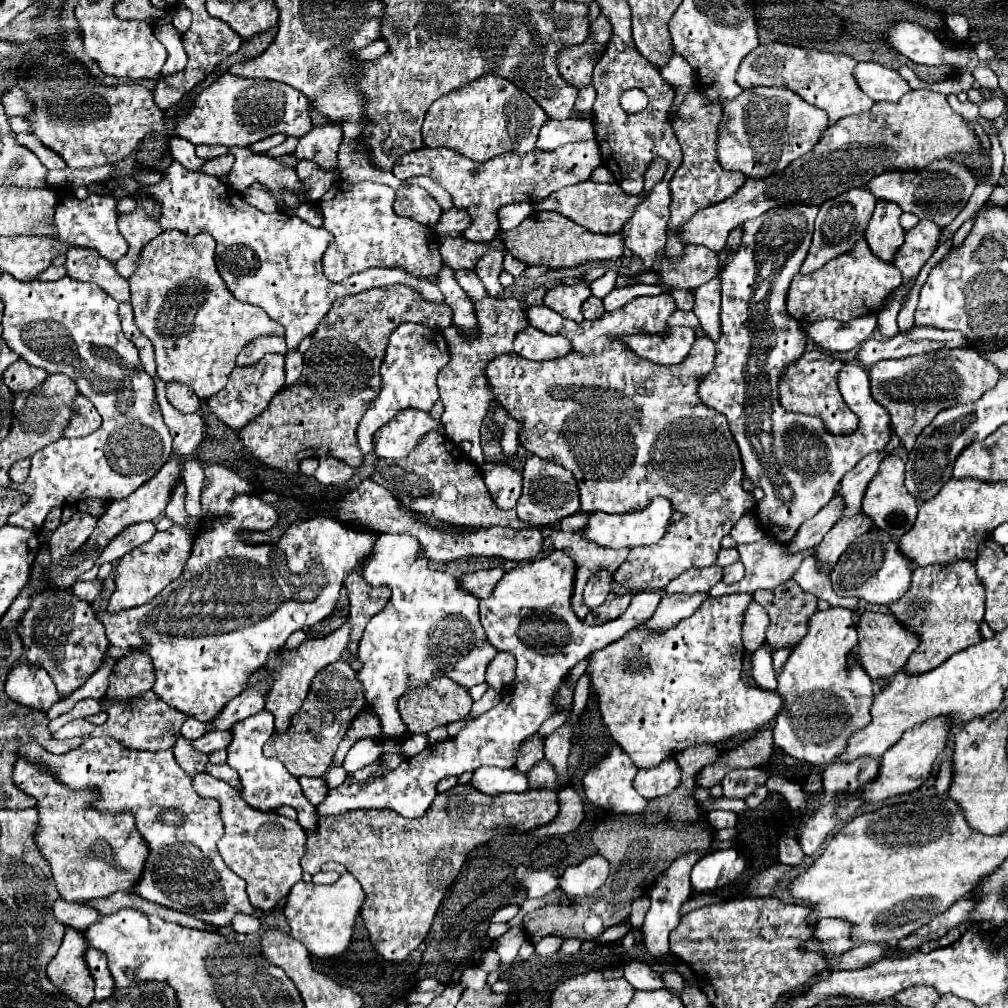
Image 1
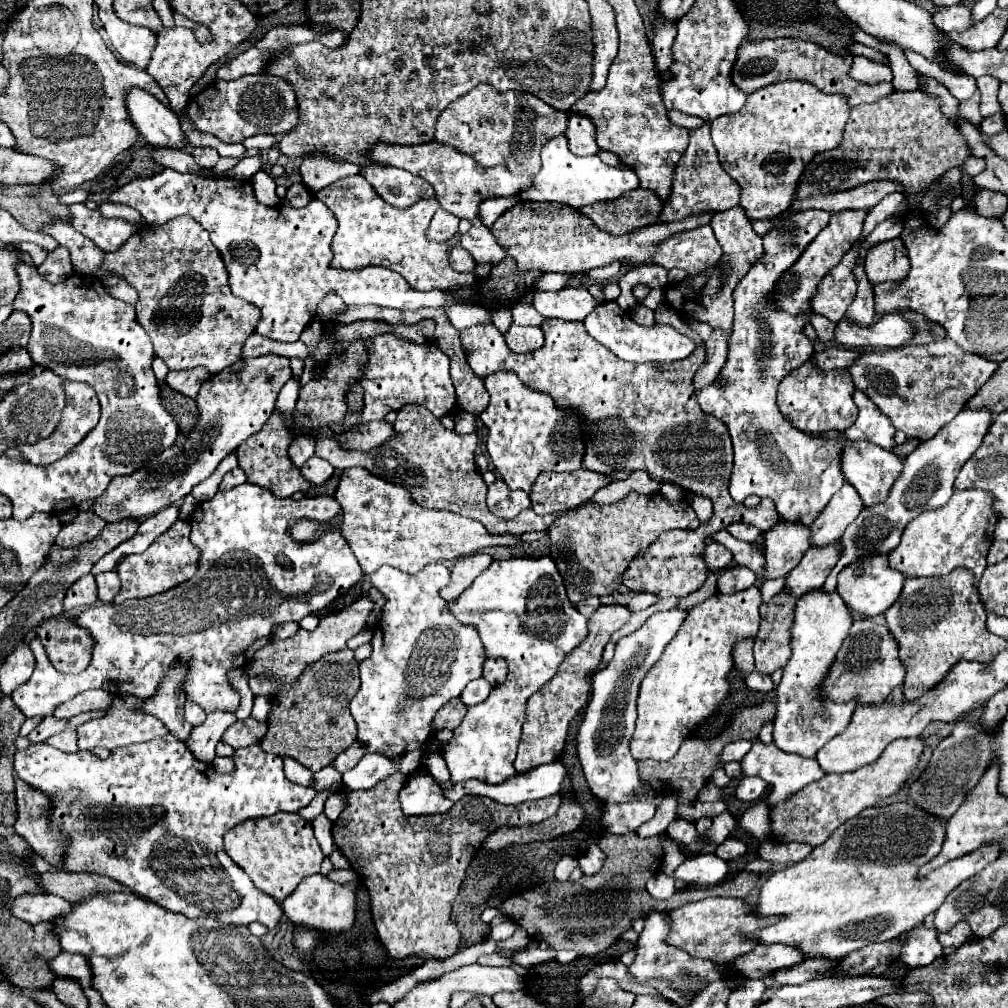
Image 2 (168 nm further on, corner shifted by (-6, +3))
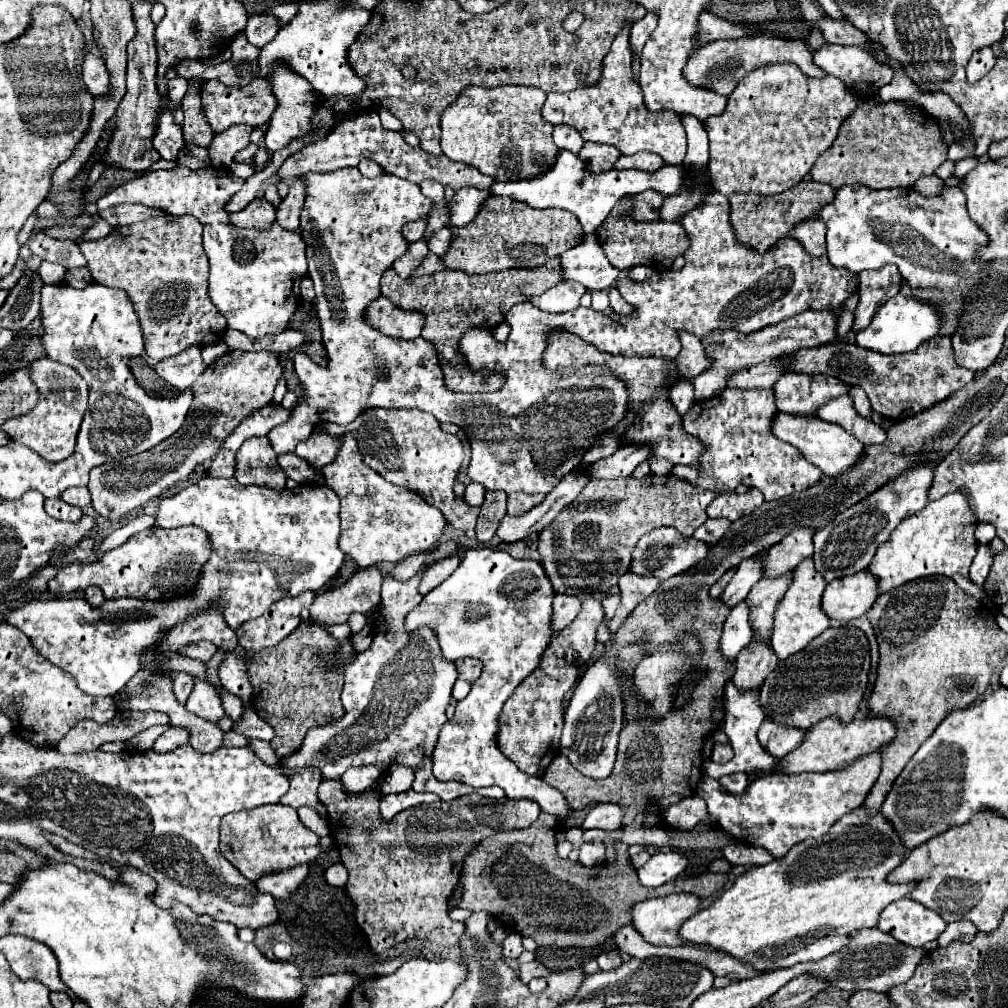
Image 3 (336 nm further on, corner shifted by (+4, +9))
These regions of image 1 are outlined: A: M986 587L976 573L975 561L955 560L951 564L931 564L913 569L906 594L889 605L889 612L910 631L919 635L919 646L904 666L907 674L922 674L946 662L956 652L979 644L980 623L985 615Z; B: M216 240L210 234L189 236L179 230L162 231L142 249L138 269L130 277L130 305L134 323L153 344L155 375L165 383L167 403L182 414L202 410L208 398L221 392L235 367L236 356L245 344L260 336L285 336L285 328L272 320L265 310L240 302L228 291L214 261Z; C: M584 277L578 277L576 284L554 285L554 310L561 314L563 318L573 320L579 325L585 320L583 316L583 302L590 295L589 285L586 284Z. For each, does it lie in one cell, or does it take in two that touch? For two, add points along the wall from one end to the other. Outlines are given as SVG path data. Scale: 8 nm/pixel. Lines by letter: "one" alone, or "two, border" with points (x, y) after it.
A: one
B: two, border (165, 383), (184, 383), (202, 403)
C: one

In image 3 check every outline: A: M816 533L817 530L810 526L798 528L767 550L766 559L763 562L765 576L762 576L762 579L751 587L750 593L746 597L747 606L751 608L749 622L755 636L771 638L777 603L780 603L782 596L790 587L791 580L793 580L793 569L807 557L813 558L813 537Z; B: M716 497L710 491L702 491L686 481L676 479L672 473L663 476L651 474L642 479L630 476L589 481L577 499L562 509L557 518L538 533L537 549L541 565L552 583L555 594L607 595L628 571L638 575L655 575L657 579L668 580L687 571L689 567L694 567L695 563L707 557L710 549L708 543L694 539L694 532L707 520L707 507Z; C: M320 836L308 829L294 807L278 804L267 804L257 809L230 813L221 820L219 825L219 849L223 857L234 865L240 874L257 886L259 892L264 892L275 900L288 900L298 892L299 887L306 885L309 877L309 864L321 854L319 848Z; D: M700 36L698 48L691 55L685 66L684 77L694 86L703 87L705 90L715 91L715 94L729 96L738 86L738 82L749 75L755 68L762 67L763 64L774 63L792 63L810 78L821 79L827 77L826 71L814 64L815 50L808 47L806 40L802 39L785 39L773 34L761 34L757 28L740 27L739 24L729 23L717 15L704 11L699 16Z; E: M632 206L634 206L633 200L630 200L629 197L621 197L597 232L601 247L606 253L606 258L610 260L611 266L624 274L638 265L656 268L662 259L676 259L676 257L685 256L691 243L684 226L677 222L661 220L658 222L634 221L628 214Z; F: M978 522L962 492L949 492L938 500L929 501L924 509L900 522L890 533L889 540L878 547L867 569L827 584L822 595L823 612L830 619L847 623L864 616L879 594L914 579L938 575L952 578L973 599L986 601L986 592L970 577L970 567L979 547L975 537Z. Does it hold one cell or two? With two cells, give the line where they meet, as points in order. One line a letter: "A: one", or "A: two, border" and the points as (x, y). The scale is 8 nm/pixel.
A: two, border (792, 570), (787, 570), (775, 577), (765, 576)
B: two, border (693, 536), (686, 536), (668, 525), (649, 530), (637, 541), (629, 570)
C: two, border (308, 864), (302, 863), (286, 870), (266, 873), (255, 884)
D: two, border (759, 33), (752, 33), (737, 38), (720, 38), (700, 45)
E: one
F: two, border (866, 569), (877, 581), (877, 591), (879, 593)

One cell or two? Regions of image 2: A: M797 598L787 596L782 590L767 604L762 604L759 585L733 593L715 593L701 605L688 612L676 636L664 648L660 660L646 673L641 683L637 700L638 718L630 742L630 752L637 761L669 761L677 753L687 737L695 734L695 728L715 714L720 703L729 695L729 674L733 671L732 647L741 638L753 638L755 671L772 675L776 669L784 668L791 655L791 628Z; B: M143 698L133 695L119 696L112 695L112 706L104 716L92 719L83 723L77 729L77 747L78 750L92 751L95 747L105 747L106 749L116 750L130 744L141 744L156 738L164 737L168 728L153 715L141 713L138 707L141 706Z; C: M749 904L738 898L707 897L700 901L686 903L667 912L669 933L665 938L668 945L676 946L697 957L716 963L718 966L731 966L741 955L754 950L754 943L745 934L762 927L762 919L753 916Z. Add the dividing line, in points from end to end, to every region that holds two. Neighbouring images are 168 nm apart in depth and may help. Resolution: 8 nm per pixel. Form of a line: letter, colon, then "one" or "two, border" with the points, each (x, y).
A: two, border (761, 603), (758, 607), (760, 616), (758, 630), (752, 637)
B: one
C: one

